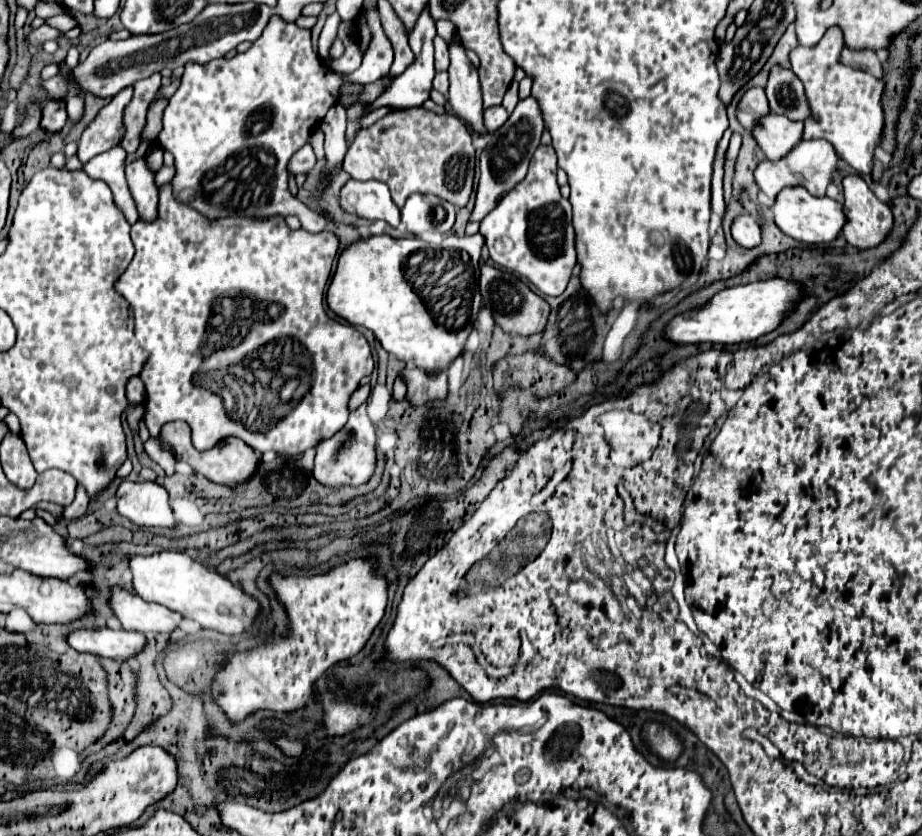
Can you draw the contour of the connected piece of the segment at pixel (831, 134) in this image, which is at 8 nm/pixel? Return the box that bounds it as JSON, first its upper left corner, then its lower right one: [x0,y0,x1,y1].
[790,25,884,175]

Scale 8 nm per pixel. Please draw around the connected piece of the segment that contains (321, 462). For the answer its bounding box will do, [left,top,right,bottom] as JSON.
[314,403,376,489]

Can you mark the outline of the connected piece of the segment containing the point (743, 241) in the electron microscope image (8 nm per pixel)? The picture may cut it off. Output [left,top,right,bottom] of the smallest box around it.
[732,215,762,249]

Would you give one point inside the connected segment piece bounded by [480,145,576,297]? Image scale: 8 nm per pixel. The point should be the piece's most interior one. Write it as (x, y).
(529, 232)

